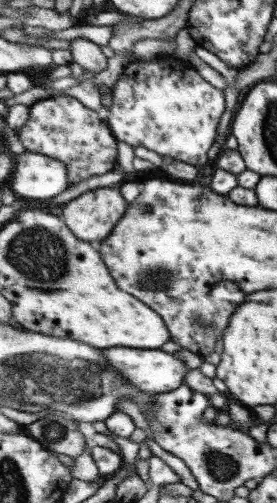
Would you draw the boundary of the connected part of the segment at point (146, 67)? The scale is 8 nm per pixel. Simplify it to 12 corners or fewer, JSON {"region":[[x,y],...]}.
{"region":[[137,59],[110,89],[116,141],[205,164],[221,90]]}

